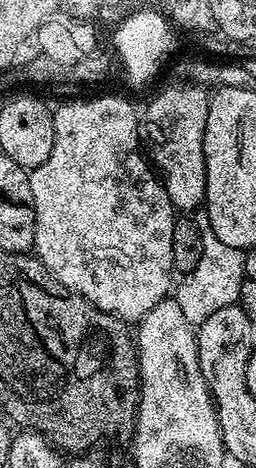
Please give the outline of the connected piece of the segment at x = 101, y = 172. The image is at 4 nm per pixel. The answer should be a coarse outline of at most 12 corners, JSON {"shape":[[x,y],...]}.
{"shape":[[120,96],[57,107],[31,169],[61,289],[139,322],[178,213]]}

